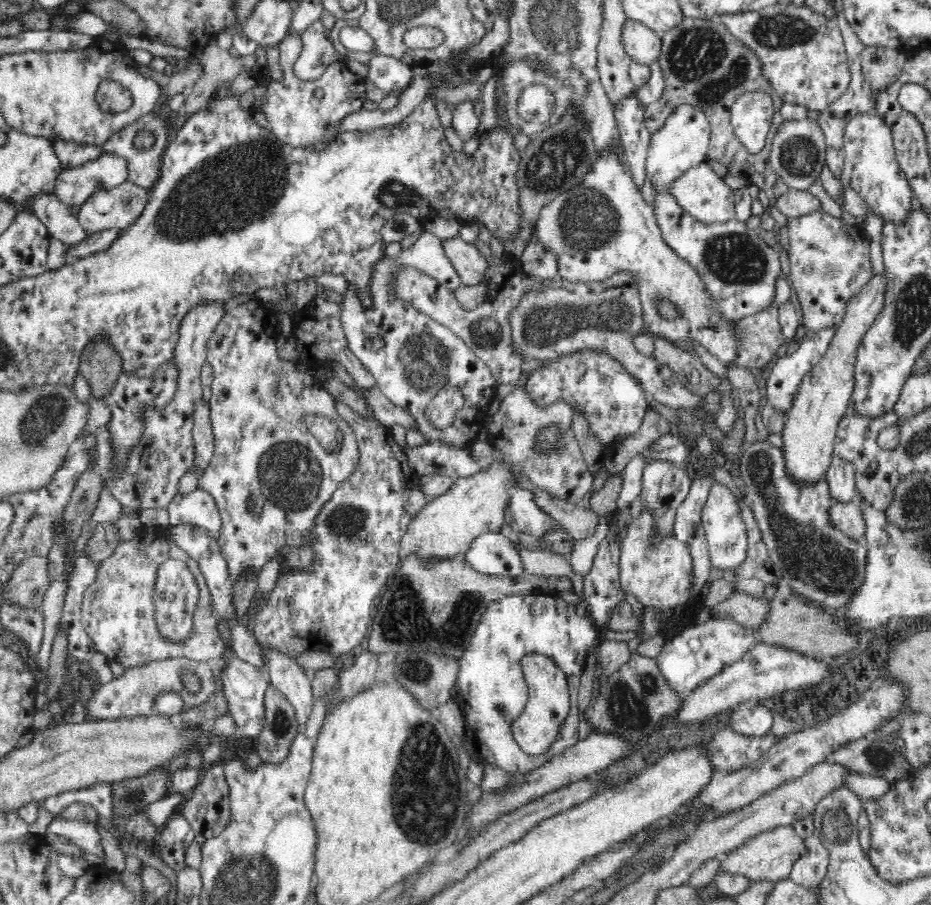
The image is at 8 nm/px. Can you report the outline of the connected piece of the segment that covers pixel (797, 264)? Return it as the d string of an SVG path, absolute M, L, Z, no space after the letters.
M822 205L818 210L810 211L810 214L798 218L789 217L788 220L789 276L804 312L804 324L808 331L814 332L839 325L845 318L850 300L874 275L869 241L863 236L858 224L854 226L850 222L843 222L842 217L834 217L830 210L823 210Z

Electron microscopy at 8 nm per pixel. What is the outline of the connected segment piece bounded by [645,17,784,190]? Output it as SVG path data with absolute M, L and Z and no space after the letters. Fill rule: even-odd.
M684 17L680 25L666 31L660 37L661 53L657 62L662 67L665 86L662 97L645 108L645 123L650 134L658 132L664 126L666 118L678 106L691 105L702 109L711 126L711 143L707 158L722 162L732 176L738 176L738 174L752 176L752 181L755 181L758 188L773 189L778 180L778 174L770 162L771 150L757 152L754 156L754 153L744 148L739 138L735 136L731 123L732 104L741 94L750 91L766 91L773 101L776 112L784 104L774 90L768 75L765 74L761 58L758 58L753 50L736 38L718 19ZM750 166L752 168L756 166L756 170L746 170Z

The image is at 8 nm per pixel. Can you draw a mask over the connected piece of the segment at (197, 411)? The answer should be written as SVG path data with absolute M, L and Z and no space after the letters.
M202 398L194 404L194 462L196 470L203 472L211 460L211 455L214 453L214 433L211 430L210 424L210 407L209 402Z

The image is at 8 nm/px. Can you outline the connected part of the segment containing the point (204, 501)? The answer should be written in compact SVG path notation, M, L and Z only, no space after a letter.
M201 488L189 494L176 494L167 506L169 524L191 524L196 528L203 528L204 532L214 540L219 540L220 528L223 525L220 511L214 498Z

